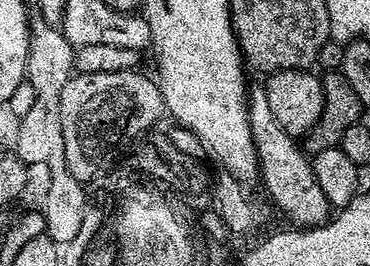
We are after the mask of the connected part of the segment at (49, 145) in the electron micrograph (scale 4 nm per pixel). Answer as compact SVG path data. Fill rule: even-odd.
M39 17L33 20L25 82L32 85L36 101L32 109L28 109L28 113L17 120L17 150L22 153L31 151L32 154L39 155L43 165L50 170L50 184L46 187L46 200L40 205L40 211L46 217L45 234L50 235L59 245L72 241L70 231L79 233L81 230L81 222L78 219L78 190L84 183L83 180L72 177L72 173L68 173L64 161L64 129L60 125L60 93L64 85L68 85L71 75L75 74L75 50L59 28L48 26Z

